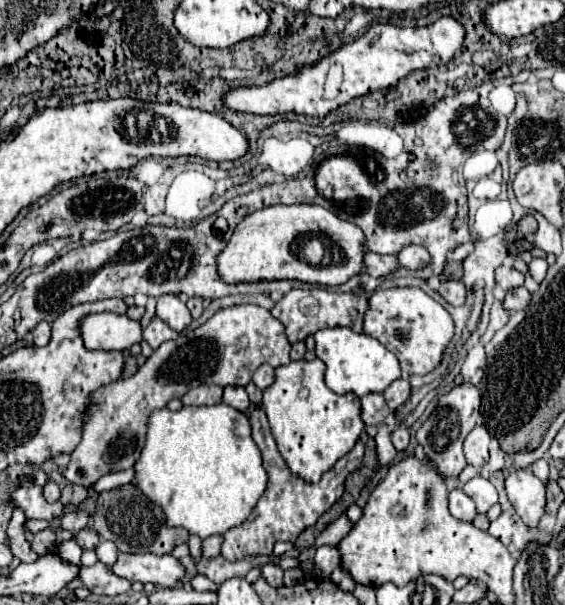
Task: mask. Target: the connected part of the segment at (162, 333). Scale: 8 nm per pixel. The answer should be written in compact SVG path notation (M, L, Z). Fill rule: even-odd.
M154 318L146 328L144 328L144 340L156 350L162 342L168 342L168 340L176 340L178 338L178 332L174 332L168 324L164 324L160 318Z

